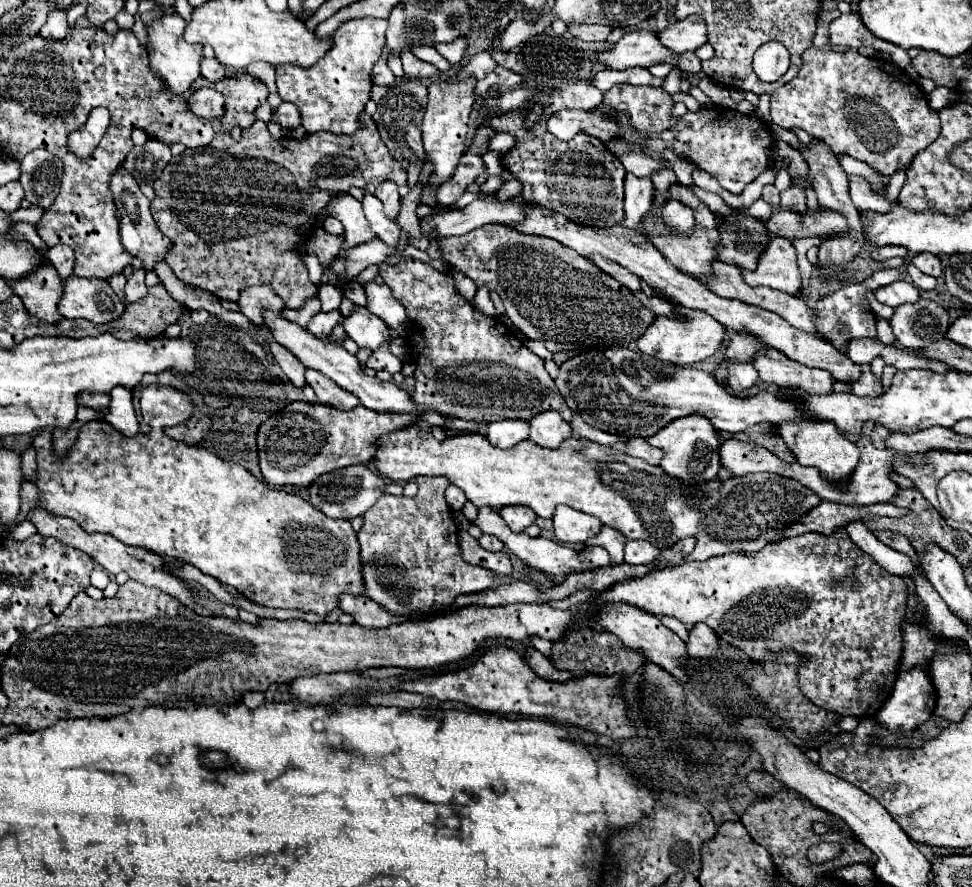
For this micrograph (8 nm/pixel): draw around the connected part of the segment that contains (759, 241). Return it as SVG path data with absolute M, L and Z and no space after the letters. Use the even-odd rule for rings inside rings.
M740 213L732 215L720 231L722 247L718 249L718 259L736 267L756 269L756 261L770 241L762 221Z

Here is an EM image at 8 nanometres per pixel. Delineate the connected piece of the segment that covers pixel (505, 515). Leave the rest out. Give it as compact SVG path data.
M502 507L500 515L514 533L524 531L528 525L536 521L536 513L530 507Z

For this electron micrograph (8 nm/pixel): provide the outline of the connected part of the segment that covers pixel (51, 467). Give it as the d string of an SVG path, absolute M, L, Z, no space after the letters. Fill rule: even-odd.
M88 421L80 427L78 439L74 441L70 453L64 459L58 459L52 451L52 433L44 431L36 435L34 439L34 449L36 449L36 459L38 459L38 479L36 485L42 491L40 503L56 513L74 519L84 531L88 533L108 533L120 539L126 545L136 545L136 547L146 547L154 553L160 555L170 555L174 559L182 559L198 567L202 573L216 577L220 583L236 587L248 601L264 605L264 607L280 607L280 609L300 609L300 611L314 611L318 615L326 615L332 609L340 605L340 595L342 593L352 593L352 595L364 595L364 577L360 577L360 543L356 537L356 531L352 529L350 521L346 519L330 519L328 515L320 513L312 503L302 499L300 495L292 495L286 491L270 489L264 481L256 479L248 469L244 469L238 463L228 463L214 453L210 453L204 447L190 447L184 443L178 443L170 439L162 429L152 429L150 433L138 433L136 437L124 437L120 431L116 431L112 425L106 421Z

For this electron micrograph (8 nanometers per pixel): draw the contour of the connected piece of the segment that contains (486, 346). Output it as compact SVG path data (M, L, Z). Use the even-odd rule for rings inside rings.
M404 257L398 265L380 263L380 277L382 277L384 283L392 289L392 295L406 307L406 313L408 313L408 317L410 317L410 321L412 321L412 333L410 333L410 337L406 339L406 343L408 343L410 349L414 351L412 355L414 355L414 359L416 359L416 373L414 373L414 377L416 377L416 391L414 391L412 399L420 405L420 409L432 409L432 411L438 411L438 413L448 415L448 417L474 419L474 421L484 421L484 423L502 421L502 419L524 419L524 421L528 421L528 419L532 419L536 413L548 411L548 409L558 411L566 421L570 421L570 419L574 417L572 409L568 409L568 405L564 405L564 397L560 397L560 391L556 389L552 377L550 377L548 371L544 369L544 361L542 361L538 355L534 355L532 351L528 351L528 349L524 347L524 343L522 343L500 319L490 317L490 315L484 315L484 313L476 311L474 305L470 305L468 301L464 301L464 299L456 293L456 289L454 289L454 285L452 285L452 277L450 277L448 273L442 273L442 271L434 269L430 263L422 263L422 261L416 261L416 259L412 259L412 257Z

